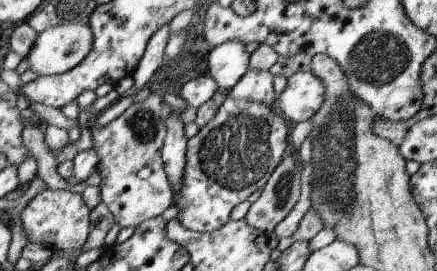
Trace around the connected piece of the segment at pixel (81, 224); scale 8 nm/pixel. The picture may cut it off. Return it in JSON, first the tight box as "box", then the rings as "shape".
{"box":[19,188,89,253],"shape":[[[46,188],[25,205],[19,217],[27,241],[45,245],[51,251],[72,250],[74,253],[87,241],[89,211],[81,194],[72,193],[69,189]]]}

